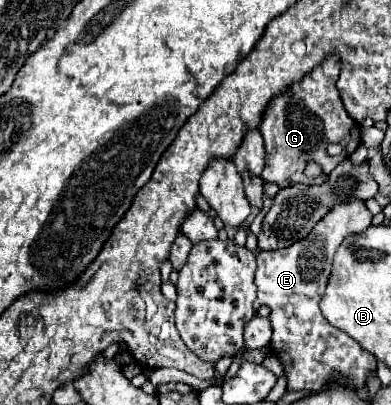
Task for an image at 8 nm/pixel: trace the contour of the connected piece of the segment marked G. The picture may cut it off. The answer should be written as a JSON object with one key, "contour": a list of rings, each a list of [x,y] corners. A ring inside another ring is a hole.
{"contour":[[[330,53],[318,67],[314,67],[314,71],[304,75],[304,79],[292,83],[286,93],[280,93],[270,99],[260,123],[260,133],[266,145],[266,167],[260,175],[264,181],[276,183],[280,189],[296,183],[322,183],[324,175],[328,175],[340,161],[348,159],[350,153],[360,145],[360,127],[346,113],[340,93],[336,89],[338,77],[340,57],[336,53]],[[328,143],[342,145],[342,153],[338,157],[330,157],[326,153]],[[308,161],[316,161],[322,167],[322,177],[308,179],[304,175],[304,167]]]}

